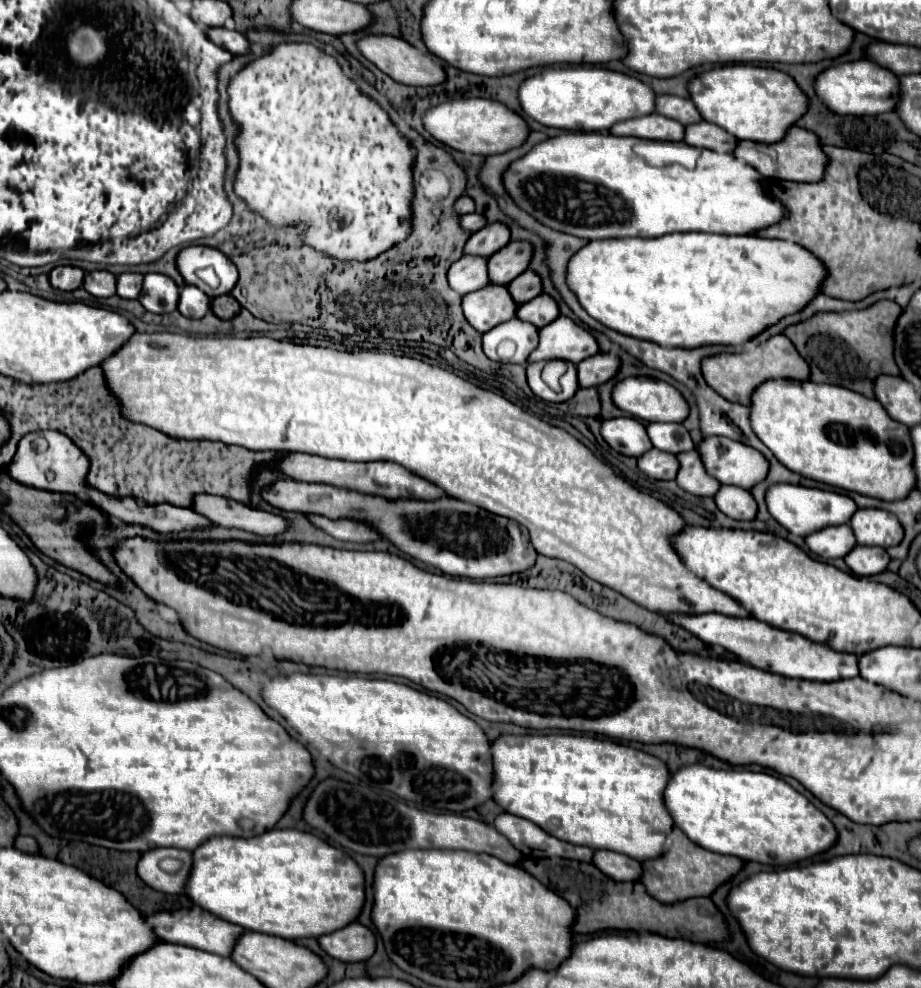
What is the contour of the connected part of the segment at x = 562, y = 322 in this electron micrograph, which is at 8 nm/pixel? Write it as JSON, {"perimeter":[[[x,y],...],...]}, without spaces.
{"perimeter":[[[558,316],[554,322],[540,328],[538,334],[540,342],[528,356],[528,364],[540,360],[566,360],[578,364],[598,352],[594,336],[566,316]]]}

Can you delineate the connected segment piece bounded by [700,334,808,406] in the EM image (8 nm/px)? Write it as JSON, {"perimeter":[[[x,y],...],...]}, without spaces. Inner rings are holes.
{"perimeter":[[[776,334],[768,338],[762,346],[758,346],[752,352],[744,350],[744,352],[734,352],[734,354],[722,352],[716,356],[706,356],[700,368],[708,386],[712,386],[722,398],[744,404],[744,406],[748,406],[748,394],[752,394],[752,388],[756,388],[760,380],[766,380],[766,378],[806,380],[808,378],[808,364],[804,364],[804,360],[796,352],[796,348],[792,348],[792,342],[784,334]]]}

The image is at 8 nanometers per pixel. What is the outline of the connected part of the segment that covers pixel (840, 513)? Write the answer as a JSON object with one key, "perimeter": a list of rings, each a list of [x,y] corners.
{"perimeter":[[[772,484],[772,488],[766,490],[766,506],[770,516],[796,536],[806,536],[808,532],[816,532],[828,524],[846,524],[852,518],[852,512],[858,510],[856,502],[846,494],[794,484]]]}

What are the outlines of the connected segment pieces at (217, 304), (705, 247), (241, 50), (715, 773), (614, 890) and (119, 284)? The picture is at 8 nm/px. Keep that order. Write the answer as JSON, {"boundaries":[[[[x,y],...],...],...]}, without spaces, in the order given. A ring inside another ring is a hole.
{"boundaries":[[[[224,294],[224,296],[218,296],[218,298],[212,300],[212,312],[218,318],[228,320],[228,318],[234,318],[240,312],[240,304],[230,294]]],[[[682,232],[682,234],[666,234],[660,238],[604,238],[592,240],[582,246],[566,266],[566,284],[576,294],[580,306],[600,324],[632,336],[640,340],[652,340],[660,346],[674,346],[674,348],[696,348],[706,344],[740,344],[750,340],[752,336],[760,334],[764,328],[776,324],[782,316],[794,314],[804,308],[818,292],[820,280],[824,280],[824,268],[820,268],[820,260],[810,256],[810,252],[798,244],[788,240],[770,240],[760,236],[726,236],[726,234],[704,234],[704,232]]],[[[210,28],[208,34],[212,36],[214,44],[220,44],[222,48],[226,48],[230,54],[234,56],[242,56],[250,52],[250,42],[244,34],[230,30],[230,28]]],[[[700,762],[686,764],[670,774],[664,806],[674,826],[694,844],[760,864],[794,864],[828,850],[836,840],[832,822],[808,798],[766,772],[716,770]]],[[[524,858],[518,864],[522,870],[540,880],[548,890],[562,896],[576,910],[572,924],[574,932],[588,934],[596,930],[636,930],[654,932],[672,938],[684,938],[692,942],[720,942],[728,938],[724,916],[716,910],[710,898],[690,898],[676,904],[664,904],[646,894],[640,882],[616,882],[604,876],[588,862],[566,858]]],[[[120,274],[116,280],[116,294],[120,298],[138,298],[142,288],[142,274]]]]}

